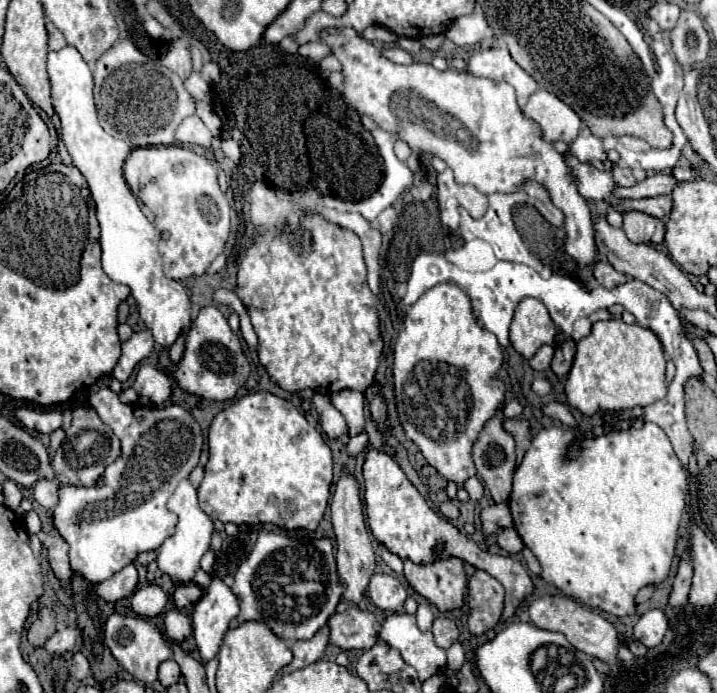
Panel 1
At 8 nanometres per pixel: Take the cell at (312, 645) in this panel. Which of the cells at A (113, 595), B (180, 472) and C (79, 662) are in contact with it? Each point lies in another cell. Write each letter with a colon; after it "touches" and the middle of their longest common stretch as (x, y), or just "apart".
A: apart
B: apart
C: apart

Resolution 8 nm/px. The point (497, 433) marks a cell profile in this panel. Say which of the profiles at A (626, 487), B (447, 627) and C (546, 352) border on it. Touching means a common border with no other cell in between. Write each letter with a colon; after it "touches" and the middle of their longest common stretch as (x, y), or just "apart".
A: touches (511, 486)
B: apart
C: apart

